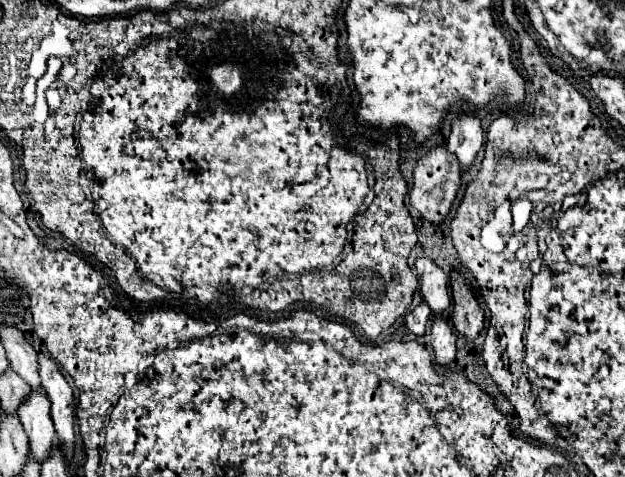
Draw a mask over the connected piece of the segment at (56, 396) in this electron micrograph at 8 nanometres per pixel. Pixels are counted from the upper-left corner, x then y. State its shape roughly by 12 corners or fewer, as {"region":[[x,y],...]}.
{"region":[[38,353],[42,387],[68,461],[74,445],[74,391],[52,357]]}

